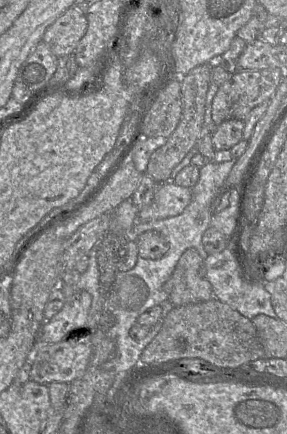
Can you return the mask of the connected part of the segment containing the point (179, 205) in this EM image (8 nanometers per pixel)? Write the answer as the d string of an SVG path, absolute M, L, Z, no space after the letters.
M173 181L161 184L152 201L138 211L139 221L165 219L181 214L191 202L191 188L179 186Z

